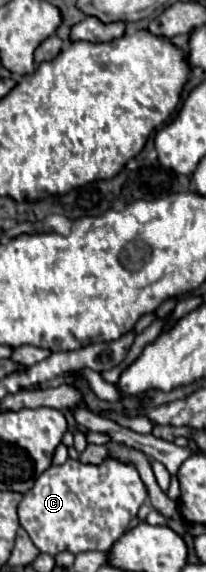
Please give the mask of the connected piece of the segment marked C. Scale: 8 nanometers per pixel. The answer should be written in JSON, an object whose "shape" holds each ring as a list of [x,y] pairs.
{"shape":[[[106,457],[100,465],[68,459],[64,465],[48,467],[36,479],[34,487],[26,491],[24,499],[18,505],[18,517],[20,525],[28,531],[30,539],[36,541],[38,547],[44,547],[44,551],[50,549],[48,541],[60,541],[60,551],[70,551],[74,555],[82,551],[110,551],[112,545],[124,535],[132,517],[136,517],[140,505],[146,499],[148,499],[146,485],[132,463],[122,463],[112,457]]]}

